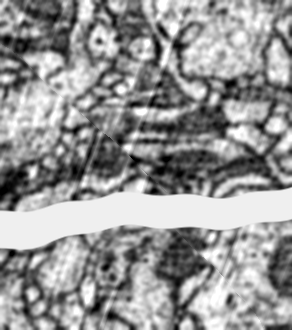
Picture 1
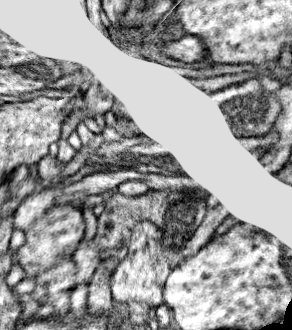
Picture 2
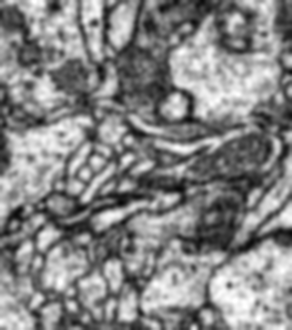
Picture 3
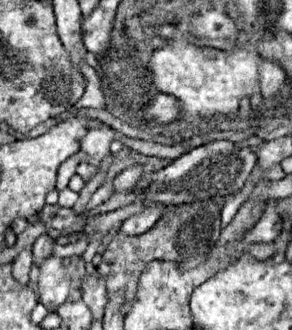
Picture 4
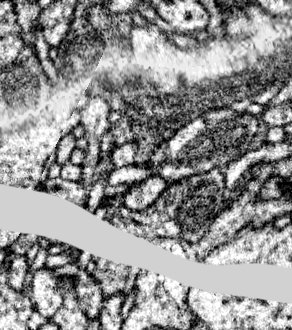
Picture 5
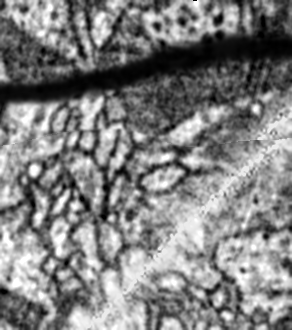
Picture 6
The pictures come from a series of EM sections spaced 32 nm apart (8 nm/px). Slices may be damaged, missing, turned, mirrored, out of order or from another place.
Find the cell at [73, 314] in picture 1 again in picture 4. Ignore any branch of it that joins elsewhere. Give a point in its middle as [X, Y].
[77, 321]

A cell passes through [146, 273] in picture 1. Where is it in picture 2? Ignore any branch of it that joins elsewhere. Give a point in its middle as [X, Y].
[142, 279]

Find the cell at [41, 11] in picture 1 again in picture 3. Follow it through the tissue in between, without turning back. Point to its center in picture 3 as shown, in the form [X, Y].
[32, 44]

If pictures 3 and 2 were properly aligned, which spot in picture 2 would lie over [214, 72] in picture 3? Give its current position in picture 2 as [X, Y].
[238, 9]

